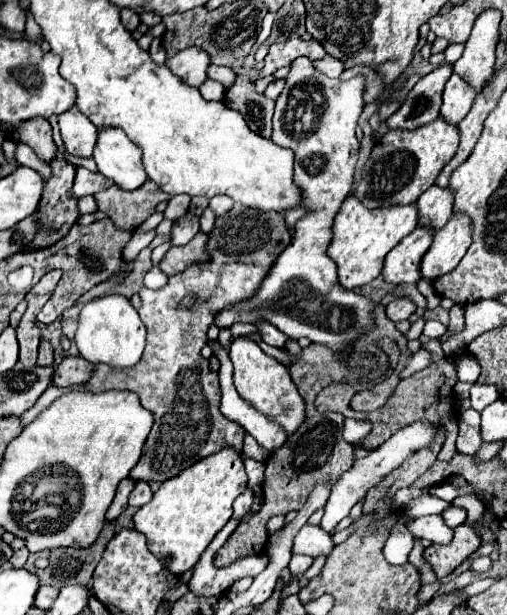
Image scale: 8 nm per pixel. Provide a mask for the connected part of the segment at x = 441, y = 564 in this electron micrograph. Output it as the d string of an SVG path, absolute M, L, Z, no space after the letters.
M461 524L455 528L455 536L451 544L433 544L429 548L425 548L425 558L431 564L433 572L437 574L437 578L445 578L447 574L451 574L463 560L467 560L479 546L483 544L483 540L479 538L477 532L473 532L471 526Z

